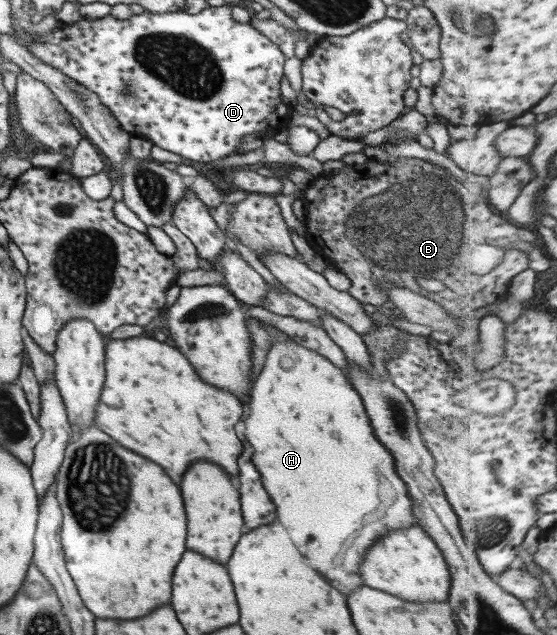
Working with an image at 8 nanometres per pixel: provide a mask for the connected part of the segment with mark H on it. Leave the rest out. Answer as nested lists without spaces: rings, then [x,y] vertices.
[[[291,338],[271,344],[260,373],[251,385],[243,438],[253,448],[251,460],[263,490],[275,506],[275,520],[285,528],[301,558],[307,560],[305,564],[321,572],[346,598],[351,590],[364,585],[359,564],[369,544],[385,536],[385,532],[413,526],[415,519],[405,483],[395,472],[393,456],[373,433],[361,397],[339,368],[306,349]]]

